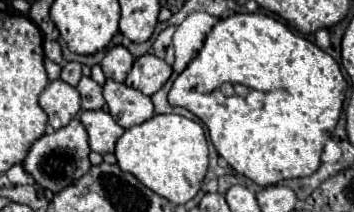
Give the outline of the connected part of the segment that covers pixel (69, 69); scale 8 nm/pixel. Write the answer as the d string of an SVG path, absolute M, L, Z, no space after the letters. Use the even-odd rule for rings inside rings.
M65 62L63 64L63 70L61 70L61 80L71 84L71 86L77 86L79 80L81 80L81 64L77 62Z

